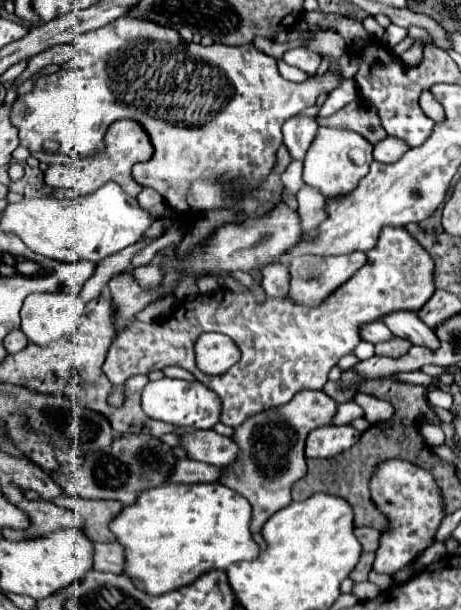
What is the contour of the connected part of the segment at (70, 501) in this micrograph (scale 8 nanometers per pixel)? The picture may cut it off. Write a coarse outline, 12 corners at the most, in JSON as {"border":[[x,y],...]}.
{"border":[[56,498],[84,520],[94,542],[114,542],[108,524],[124,508],[116,500]]}

